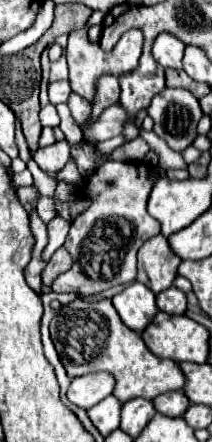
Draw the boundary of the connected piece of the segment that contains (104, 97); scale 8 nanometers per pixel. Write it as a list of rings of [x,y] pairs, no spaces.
[[[103,76],[97,84],[97,96],[95,96],[95,102],[93,102],[93,112],[89,116],[89,120],[81,126],[89,126],[93,120],[99,118],[99,114],[107,108],[107,106],[113,106],[115,102],[119,102],[119,82],[117,78],[111,78],[111,76]]]

